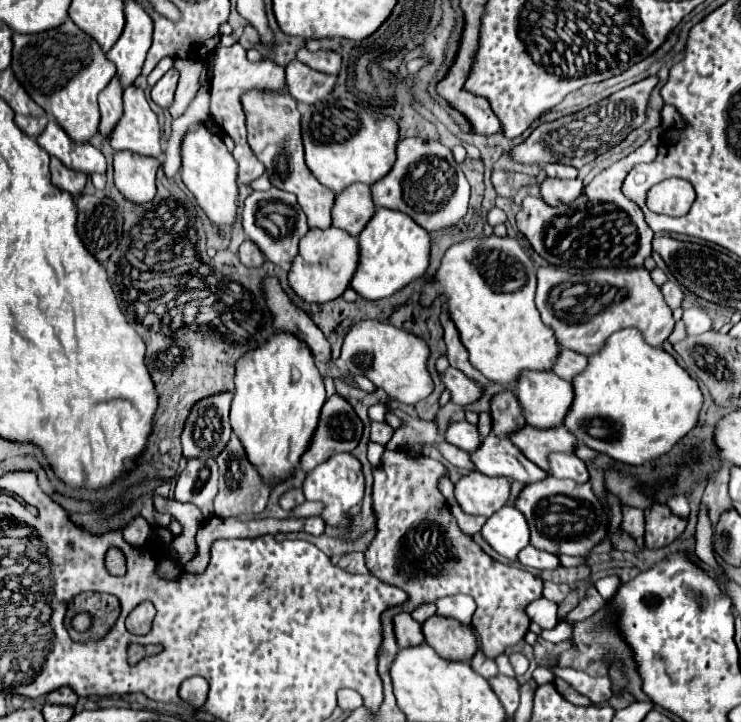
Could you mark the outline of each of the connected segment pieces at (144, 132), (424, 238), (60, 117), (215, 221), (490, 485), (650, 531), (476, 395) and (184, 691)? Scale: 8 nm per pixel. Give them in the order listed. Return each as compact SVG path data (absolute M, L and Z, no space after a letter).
M131 86L123 92L123 118L109 136L113 150L129 150L139 156L159 158L161 148L161 126L157 114L151 110L145 92Z
M377 208L375 216L359 234L359 246L361 262L357 274L351 280L351 288L367 300L389 298L413 280L421 278L429 266L429 234L421 226L417 226L417 222L413 222L407 214L399 214L397 210Z
M71 20L45 34L13 34L11 70L27 94L59 122L73 142L89 142L97 134L97 96L117 72L101 46Z
M197 122L195 126L187 130L181 142L181 156L183 156L183 166L181 166L183 184L189 188L197 204L209 216L213 228L229 234L235 222L235 210L237 210L237 162L235 158L223 144L221 136L213 134L203 122Z
M477 470L455 484L455 496L467 514L491 516L507 504L509 494L511 482L507 478L491 478Z
M653 506L645 510L645 544L649 550L671 544L687 526L685 518L675 516L667 506Z
M449 368L443 374L443 382L451 390L451 400L455 404L459 404L459 406L473 404L473 402L477 402L485 394L485 390L483 390L483 386L479 382L475 382L469 376L465 376L457 368Z
M193 676L193 678L189 678L189 680L185 680L185 682L181 684L179 694L181 694L181 698L183 698L185 702L189 702L189 704L193 704L193 706L199 706L201 702L205 702L207 690L209 690L207 680L201 678L201 676Z

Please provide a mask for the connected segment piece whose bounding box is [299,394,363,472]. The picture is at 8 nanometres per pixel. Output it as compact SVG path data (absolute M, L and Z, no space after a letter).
M339 394L329 396L325 406L323 406L323 410L321 410L321 418L319 418L317 430L315 430L315 434L311 438L311 444L305 450L305 454L301 456L299 468L303 472L309 472L309 470L313 470L315 466L319 466L321 462L325 462L327 458L331 458L337 452L351 452L351 450L355 450L355 446L361 440L361 432L363 432L363 424L359 420L359 416L355 414L353 406Z

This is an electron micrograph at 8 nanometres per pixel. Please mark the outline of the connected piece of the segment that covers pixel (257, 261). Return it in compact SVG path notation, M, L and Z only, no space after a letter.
M245 240L241 246L239 246L239 260L249 266L249 268L257 268L263 264L263 254L257 246L253 246L251 240Z

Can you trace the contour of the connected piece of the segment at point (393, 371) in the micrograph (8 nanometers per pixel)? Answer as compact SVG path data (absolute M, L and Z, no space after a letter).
M379 320L357 322L345 336L341 348L341 364L351 374L367 376L377 388L383 388L389 398L403 404L417 404L433 392L433 380L427 370L429 356L429 344L421 336Z

